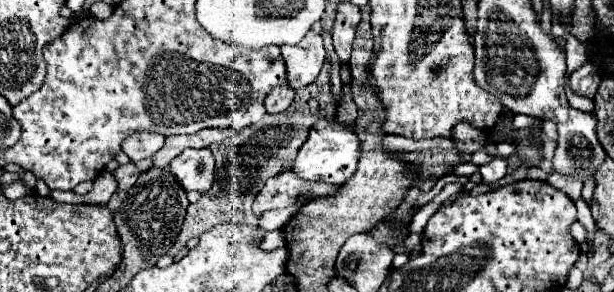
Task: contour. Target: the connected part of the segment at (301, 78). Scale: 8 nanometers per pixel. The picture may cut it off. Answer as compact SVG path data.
M309 31L296 46L284 45L280 49L292 88L302 88L318 78L326 57L321 35Z

